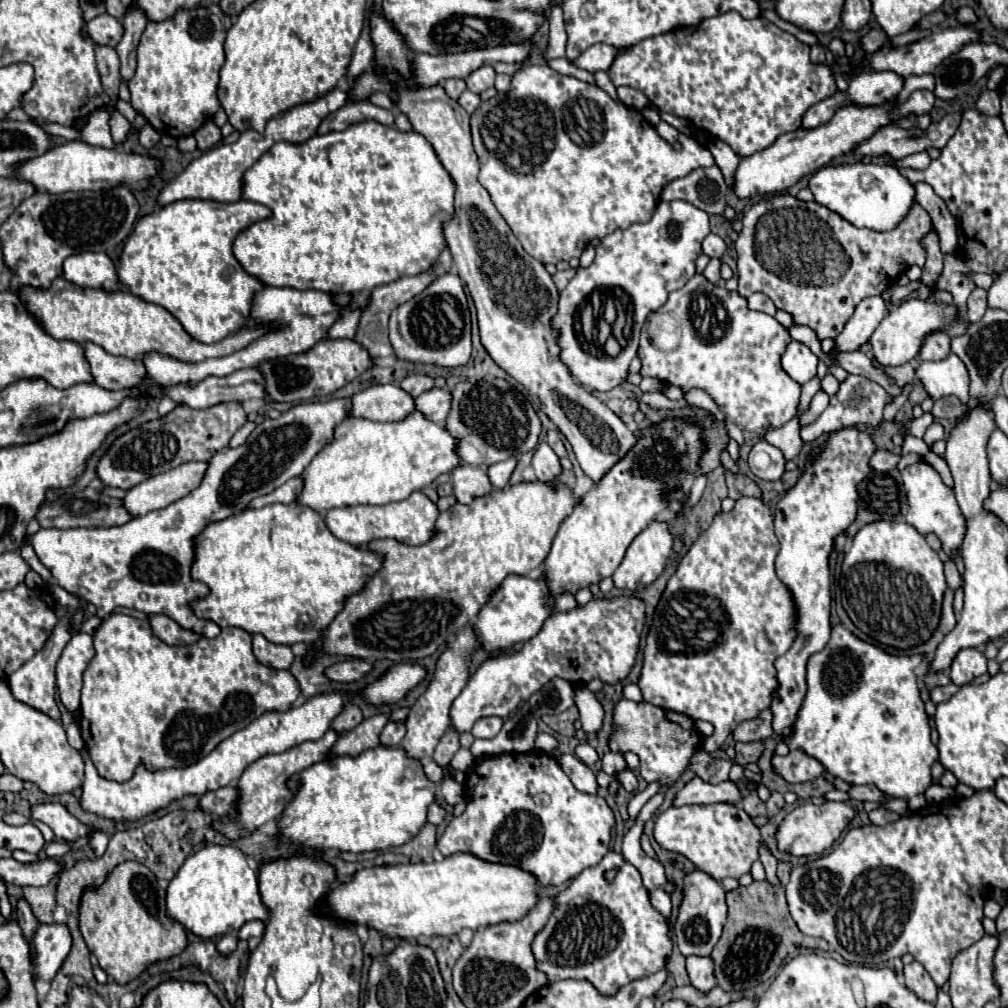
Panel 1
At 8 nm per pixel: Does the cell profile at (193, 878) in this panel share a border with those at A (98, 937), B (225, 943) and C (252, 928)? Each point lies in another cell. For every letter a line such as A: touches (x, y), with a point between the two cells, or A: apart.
A: touches (169, 916)
B: touches (222, 935)
C: touches (248, 921)

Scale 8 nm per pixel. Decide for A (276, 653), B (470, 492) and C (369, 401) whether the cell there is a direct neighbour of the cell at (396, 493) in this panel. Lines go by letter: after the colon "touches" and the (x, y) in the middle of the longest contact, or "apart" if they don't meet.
A: touches (310, 507)
B: touches (454, 467)
C: touches (382, 421)

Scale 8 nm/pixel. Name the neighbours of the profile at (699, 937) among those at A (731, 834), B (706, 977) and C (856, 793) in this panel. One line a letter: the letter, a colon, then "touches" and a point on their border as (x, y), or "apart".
A: touches (708, 874)
B: touches (698, 956)
C: apart

